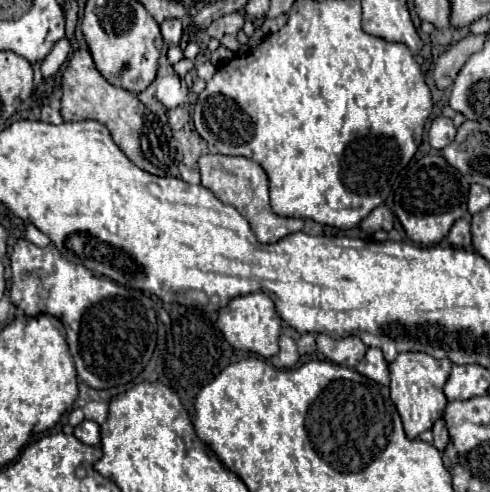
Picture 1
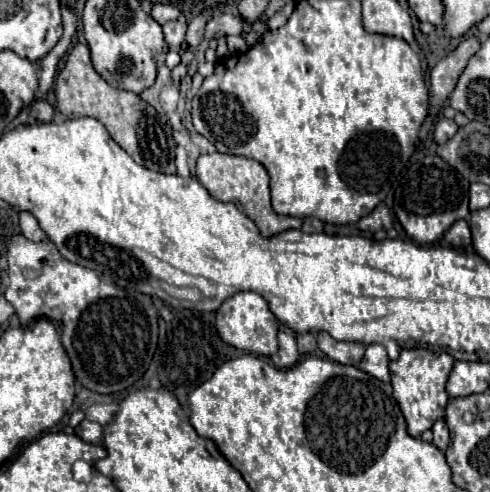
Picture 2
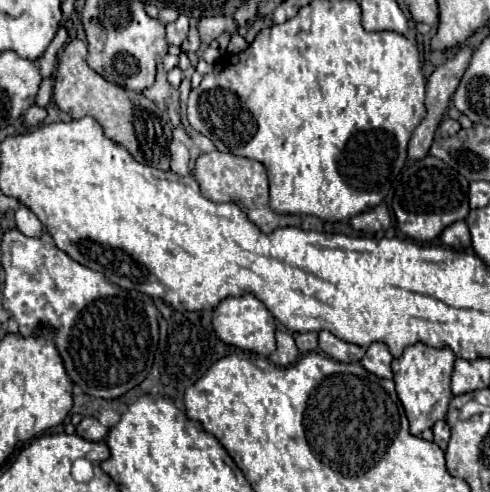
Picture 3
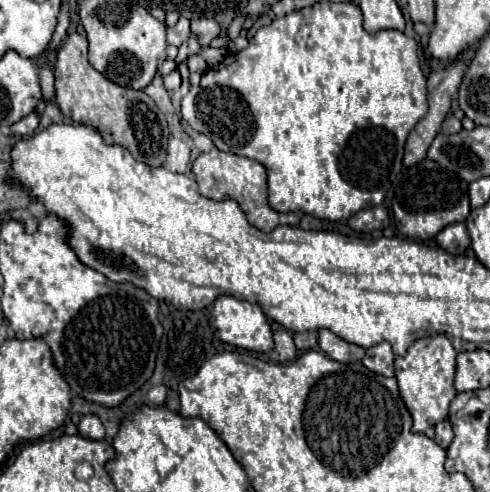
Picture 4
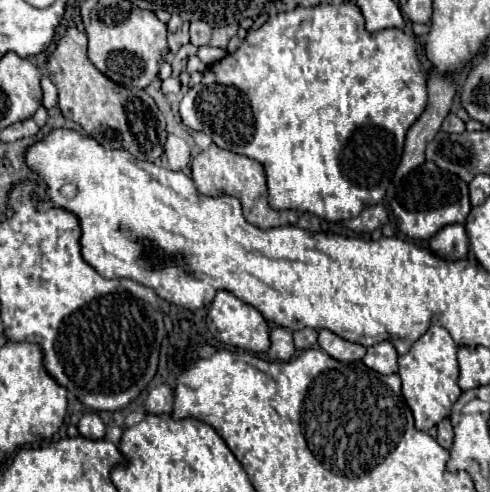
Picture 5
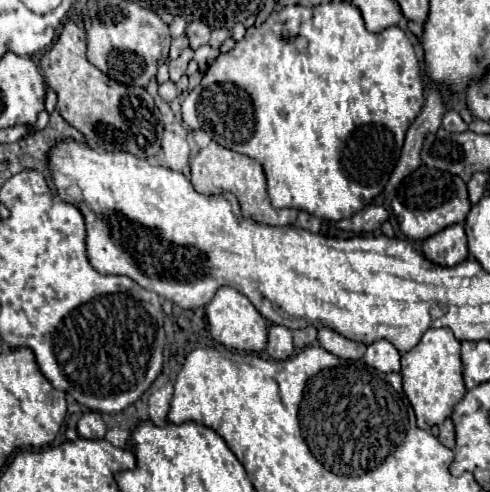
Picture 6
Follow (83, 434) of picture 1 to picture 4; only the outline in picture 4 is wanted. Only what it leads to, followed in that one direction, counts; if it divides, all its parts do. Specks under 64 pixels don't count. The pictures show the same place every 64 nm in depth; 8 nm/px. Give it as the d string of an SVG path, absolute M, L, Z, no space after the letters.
M88 414L88 416L82 416L82 420L78 424L78 434L84 438L90 438L90 440L102 440L106 432L104 432L100 418L94 414Z

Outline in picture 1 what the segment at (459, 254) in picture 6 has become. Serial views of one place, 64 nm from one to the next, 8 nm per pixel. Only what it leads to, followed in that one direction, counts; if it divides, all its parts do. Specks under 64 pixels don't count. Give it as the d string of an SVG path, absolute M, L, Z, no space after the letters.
M460 218L456 220L456 224L450 228L446 240L456 246L456 248L472 248L472 240L470 240L470 222Z

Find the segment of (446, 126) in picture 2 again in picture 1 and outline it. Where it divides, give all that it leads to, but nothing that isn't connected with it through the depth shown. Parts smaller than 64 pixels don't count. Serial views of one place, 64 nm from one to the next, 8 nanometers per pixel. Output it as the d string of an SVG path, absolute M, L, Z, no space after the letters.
M438 116L438 118L432 122L428 134L430 134L430 144L432 144L432 148L442 150L444 146L448 146L448 144L454 140L454 136L456 136L456 126L452 124L450 118Z

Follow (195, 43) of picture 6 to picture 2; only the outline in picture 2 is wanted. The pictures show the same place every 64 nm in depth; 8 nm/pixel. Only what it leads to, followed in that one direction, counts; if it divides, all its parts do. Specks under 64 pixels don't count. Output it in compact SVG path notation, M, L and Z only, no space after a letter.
M222 12L206 22L204 38L212 40L212 38L222 38L222 36L240 34L240 32L242 32L242 18L234 12Z

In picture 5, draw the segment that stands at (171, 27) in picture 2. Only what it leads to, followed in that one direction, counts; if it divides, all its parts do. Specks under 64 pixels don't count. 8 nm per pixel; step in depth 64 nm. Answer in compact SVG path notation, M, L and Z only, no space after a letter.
M184 22L184 26L182 26L182 30L180 30L180 32L168 34L170 52L172 52L172 54L176 54L176 52L178 52L178 48L180 48L182 44L188 44L188 40L190 40L190 36L188 36L188 24Z

